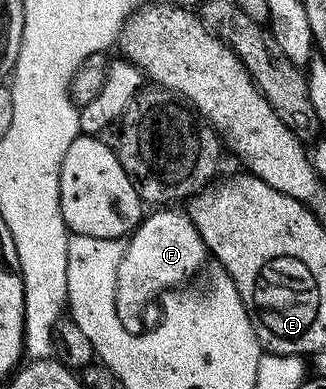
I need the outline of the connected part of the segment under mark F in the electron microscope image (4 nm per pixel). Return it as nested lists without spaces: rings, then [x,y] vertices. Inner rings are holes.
[[[158,208],[147,213],[134,233],[129,235],[126,251],[118,265],[116,276],[116,308],[123,320],[130,317],[157,290],[170,292],[181,287],[208,259],[206,244],[186,212],[175,208]]]

